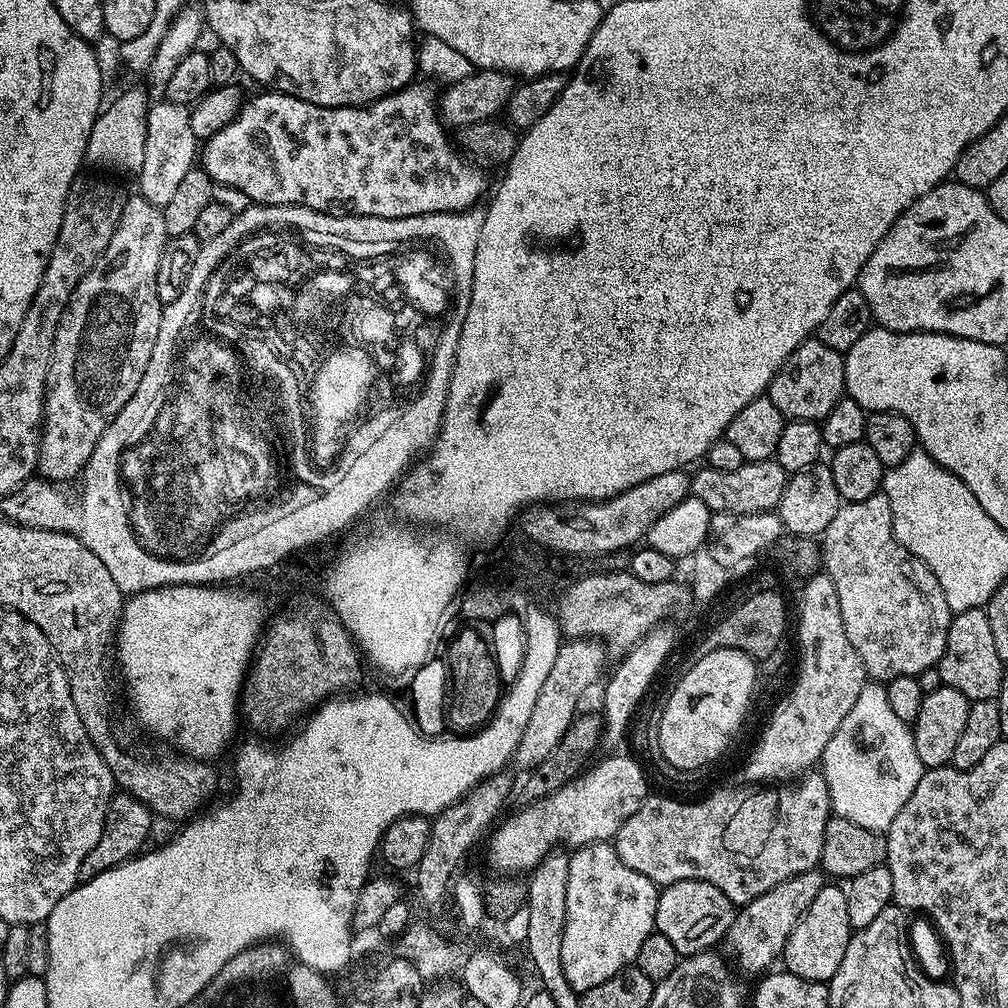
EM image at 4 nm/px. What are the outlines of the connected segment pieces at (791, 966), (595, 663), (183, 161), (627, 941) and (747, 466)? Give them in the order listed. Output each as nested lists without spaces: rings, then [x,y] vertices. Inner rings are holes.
[[[836,882],[825,883],[822,890],[810,906],[806,906],[806,914],[792,927],[790,938],[784,947],[782,964],[787,971],[798,974],[798,978],[807,980],[831,980],[842,966],[842,958],[846,954],[846,946],[854,931],[850,922],[850,914],[846,911],[846,891]]]
[[[572,638],[561,643],[558,659],[538,693],[538,702],[526,722],[526,730],[522,730],[522,738],[516,747],[515,763],[520,763],[524,768],[535,769],[550,754],[550,750],[554,750],[554,746],[562,742],[562,734],[566,734],[581,707],[580,699],[587,694],[588,687],[600,675],[605,675],[604,656],[606,657],[605,645],[595,638]]]
[[[160,98],[148,109],[148,121],[144,131],[144,157],[138,165],[140,172],[139,195],[160,209],[178,191],[182,178],[198,160],[198,141],[192,129],[192,108],[187,104],[170,102]]]
[[[601,842],[577,847],[569,855],[568,861],[570,862],[570,876],[566,882],[566,930],[562,934],[562,970],[566,972],[566,982],[570,982],[572,989],[578,994],[583,994],[590,991],[594,986],[614,978],[614,974],[618,974],[624,971],[624,969],[635,965],[638,958],[638,950],[642,950],[642,942],[646,942],[648,935],[655,929],[660,893],[658,885],[650,882],[650,878],[646,878],[646,874],[638,874],[638,870],[630,870],[630,866],[626,866],[626,862],[622,862],[622,858],[618,858],[616,849],[611,843]]]
[[[776,459],[749,460],[738,470],[716,470],[702,466],[691,473],[691,495],[696,496],[711,512],[758,514],[779,509],[782,490],[786,490],[789,473]]]

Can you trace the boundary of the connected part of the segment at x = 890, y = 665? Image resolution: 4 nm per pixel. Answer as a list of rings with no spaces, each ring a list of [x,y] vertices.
[[[884,493],[843,503],[838,514],[834,514],[834,522],[826,526],[823,540],[822,568],[830,578],[834,578],[846,638],[850,638],[850,646],[858,650],[865,673],[873,681],[887,682],[899,676],[917,677],[922,670],[937,667],[946,650],[948,627],[954,614],[946,606],[946,594],[942,594],[938,578],[934,578],[931,570],[918,557],[911,556],[906,546],[896,541],[890,502]]]

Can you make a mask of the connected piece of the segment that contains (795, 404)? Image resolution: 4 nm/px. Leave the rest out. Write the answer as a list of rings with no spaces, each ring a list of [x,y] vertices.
[[[815,338],[799,341],[786,363],[776,371],[776,377],[767,385],[766,395],[788,420],[823,420],[845,395],[843,355],[830,350],[830,346]]]

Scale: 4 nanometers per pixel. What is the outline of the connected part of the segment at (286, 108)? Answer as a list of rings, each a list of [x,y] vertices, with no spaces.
[[[413,82],[406,88],[399,88],[398,91],[383,96],[375,104],[359,108],[327,108],[326,106],[314,106],[305,100],[288,96],[284,92],[264,90],[261,93],[261,96],[252,96],[249,100],[247,97],[240,105],[239,114],[226,127],[218,130],[218,134],[210,137],[202,148],[202,167],[211,178],[213,185],[225,184],[226,187],[241,192],[248,199],[245,201],[252,204],[273,204],[274,206],[299,204],[301,208],[325,212],[331,216],[377,216],[397,220],[435,212],[462,212],[473,207],[479,201],[476,199],[484,192],[485,169],[466,162],[465,157],[457,151],[454,144],[454,149],[452,149],[452,144],[448,141],[446,134],[448,132],[440,119],[437,93],[432,93],[424,84]]]

